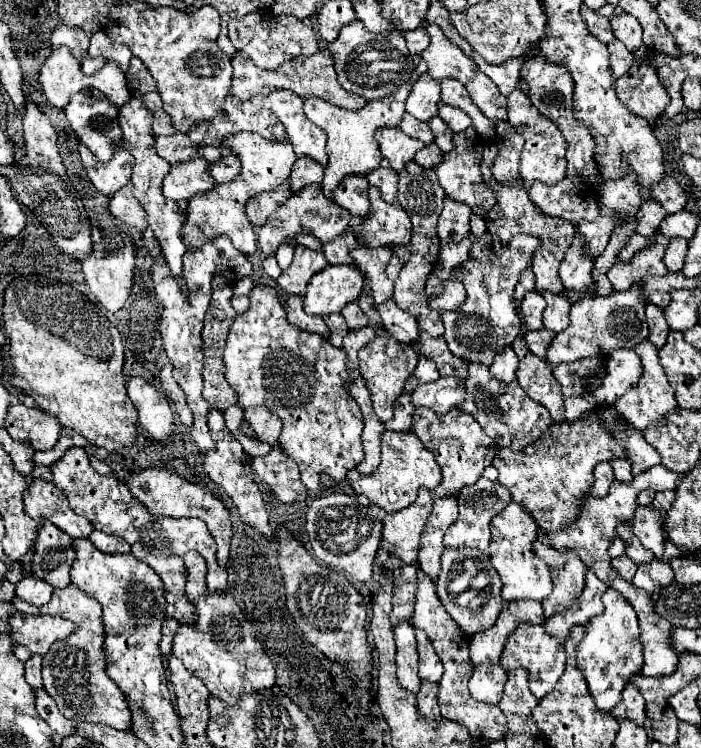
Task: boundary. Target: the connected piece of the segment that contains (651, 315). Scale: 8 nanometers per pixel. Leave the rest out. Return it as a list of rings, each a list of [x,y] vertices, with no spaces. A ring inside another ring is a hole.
[[[649,303],[647,305],[647,323],[649,323],[647,341],[651,341],[657,349],[661,349],[667,341],[667,335],[669,335],[669,329],[667,329],[667,323],[665,323],[665,317],[663,317],[663,309]]]

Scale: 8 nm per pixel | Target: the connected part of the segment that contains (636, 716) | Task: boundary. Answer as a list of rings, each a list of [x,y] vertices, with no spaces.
[[[631,685],[625,687],[623,691],[623,699],[621,703],[611,711],[611,715],[617,719],[617,721],[623,721],[623,719],[629,719],[633,721],[635,725],[645,725],[645,707],[643,707],[643,697],[637,689],[633,689]]]

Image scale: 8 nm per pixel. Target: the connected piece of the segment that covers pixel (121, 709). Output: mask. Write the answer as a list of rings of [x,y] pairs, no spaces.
[[[71,583],[67,589],[55,589],[53,597],[47,605],[35,609],[35,605],[29,605],[27,601],[13,597],[13,605],[27,615],[59,615],[63,619],[69,619],[75,623],[75,631],[55,645],[51,645],[49,653],[43,657],[43,685],[45,691],[53,697],[59,711],[73,721],[87,721],[87,723],[101,723],[107,727],[113,727],[117,731],[129,731],[131,729],[131,709],[127,703],[125,693],[109,679],[105,667],[105,627],[101,619],[101,605],[87,597],[81,589],[75,589]]]

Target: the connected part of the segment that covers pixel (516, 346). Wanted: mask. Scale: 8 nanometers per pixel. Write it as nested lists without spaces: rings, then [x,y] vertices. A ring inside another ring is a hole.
[[[517,335],[511,347],[519,357],[519,369],[517,369],[519,385],[531,399],[549,409],[555,423],[563,423],[565,421],[563,393],[559,389],[559,381],[555,381],[551,373],[551,367],[527,349],[523,335]]]

